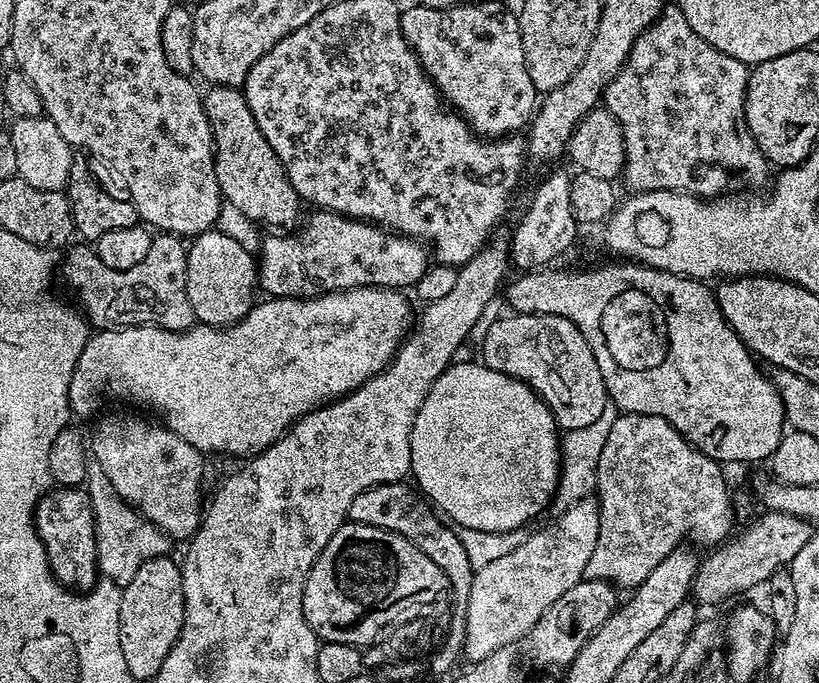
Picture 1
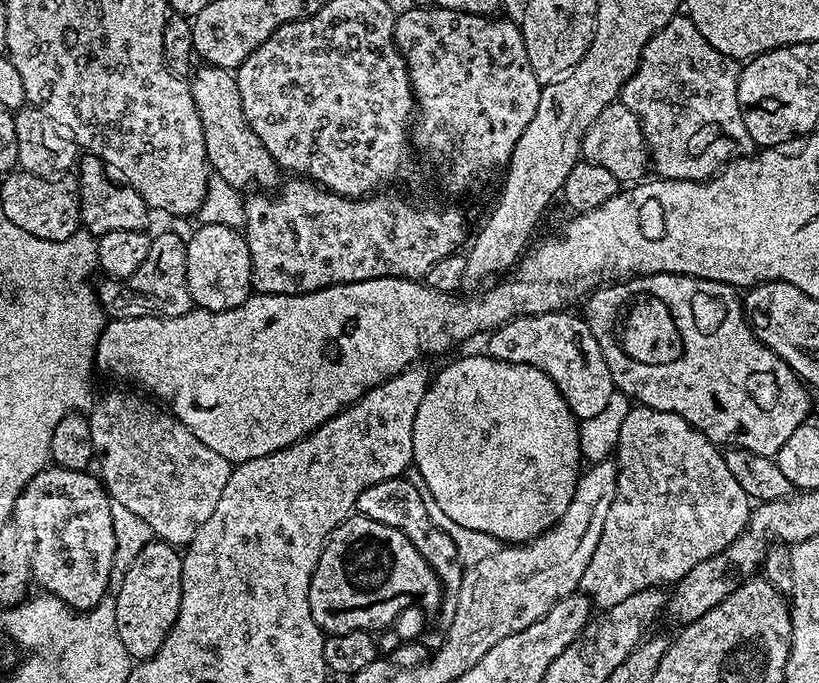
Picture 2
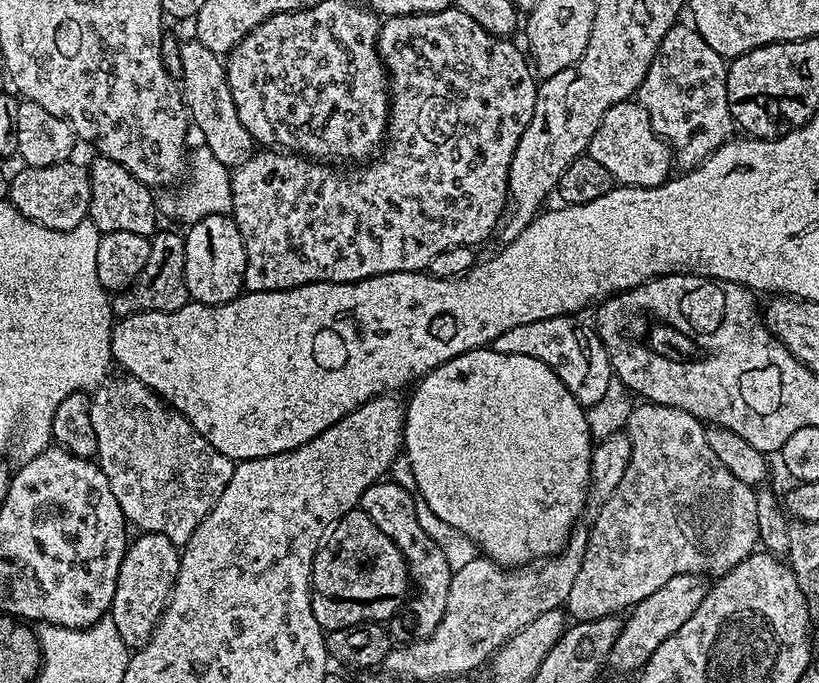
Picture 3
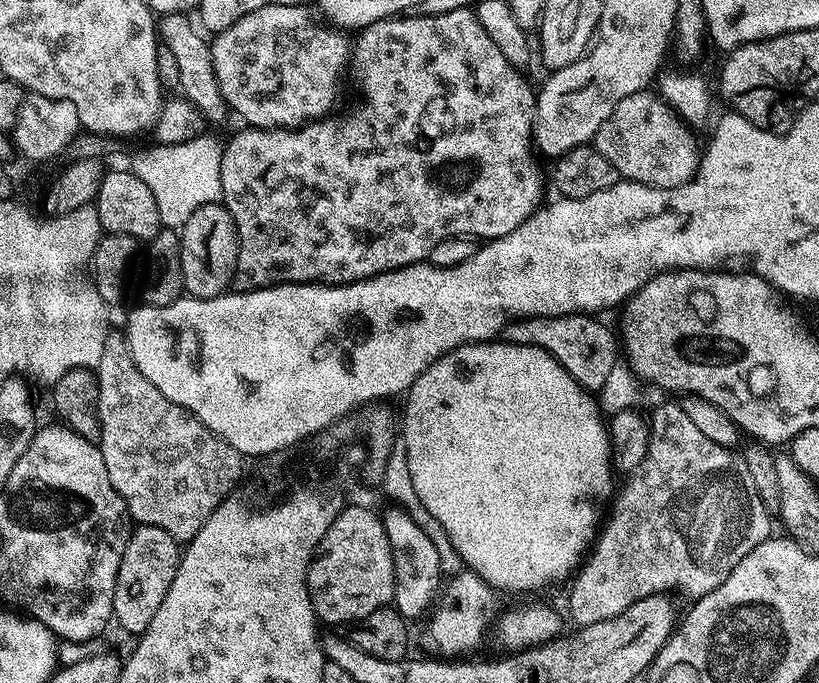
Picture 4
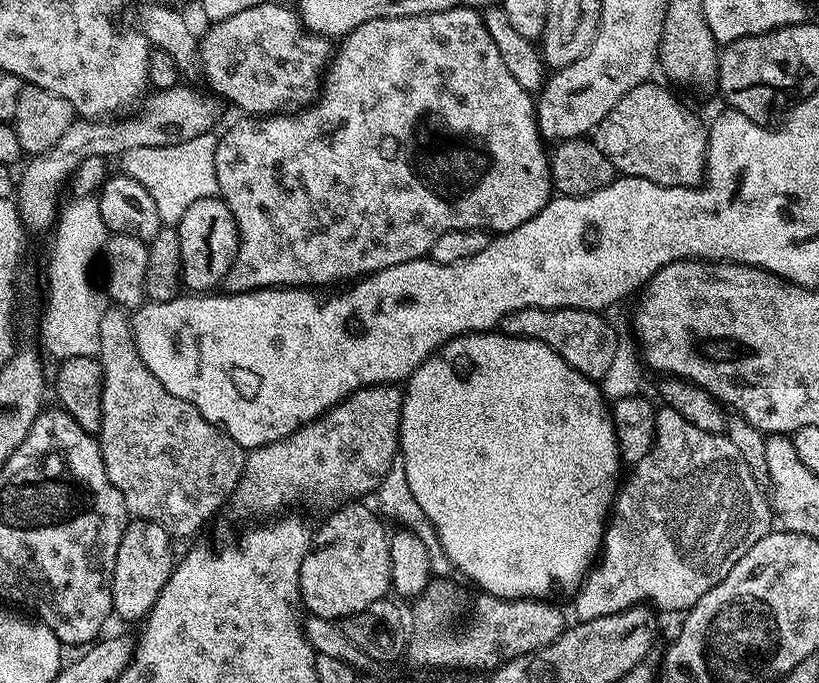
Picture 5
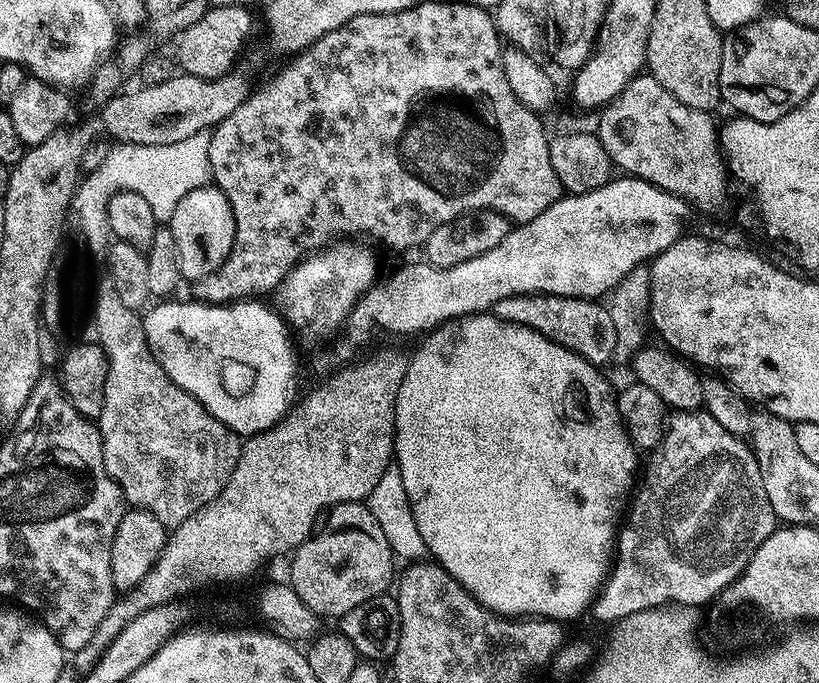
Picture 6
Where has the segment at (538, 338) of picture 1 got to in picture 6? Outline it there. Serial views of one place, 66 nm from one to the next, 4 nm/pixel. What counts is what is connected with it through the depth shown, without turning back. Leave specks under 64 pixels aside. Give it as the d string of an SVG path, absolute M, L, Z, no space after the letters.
M514 296L496 305L494 314L509 325L517 324L538 330L538 334L547 340L566 346L566 350L586 358L594 365L607 365L616 355L614 322L603 303L565 296Z

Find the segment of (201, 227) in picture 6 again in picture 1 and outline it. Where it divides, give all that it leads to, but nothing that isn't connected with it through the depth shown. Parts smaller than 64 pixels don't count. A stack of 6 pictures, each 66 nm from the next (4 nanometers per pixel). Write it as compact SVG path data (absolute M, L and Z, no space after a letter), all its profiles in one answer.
M209 230L188 244L186 290L190 294L192 315L199 323L222 328L246 315L254 303L252 295L258 292L258 264L253 253L242 250L225 232Z

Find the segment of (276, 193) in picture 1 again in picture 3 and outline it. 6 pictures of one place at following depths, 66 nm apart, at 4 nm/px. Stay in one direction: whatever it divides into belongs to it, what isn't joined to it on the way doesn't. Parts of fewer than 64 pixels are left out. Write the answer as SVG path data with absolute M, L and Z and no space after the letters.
M195 38L186 39L180 45L182 58L182 74L178 78L182 85L184 103L188 109L191 123L200 131L203 147L218 158L218 162L229 166L247 160L254 151L252 135L242 126L242 118L238 118L238 106L234 106L234 94L230 94L228 70L221 53L202 46Z

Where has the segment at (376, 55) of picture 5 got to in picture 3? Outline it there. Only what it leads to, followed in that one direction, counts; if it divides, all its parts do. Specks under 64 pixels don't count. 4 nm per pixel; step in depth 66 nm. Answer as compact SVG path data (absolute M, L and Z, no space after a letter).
M455 6L443 8L441 12L387 17L380 25L376 48L380 52L380 60L384 63L384 71L390 81L390 111L386 143L375 159L357 167L360 168L357 172L339 172L336 169L339 167L313 162L303 154L287 150L256 150L247 160L231 169L230 215L242 234L242 242L248 255L248 265L244 271L245 289L249 292L281 292L287 288L300 288L303 284L353 284L355 280L365 280L391 272L422 272L427 269L430 258L442 254L442 250L450 250L463 244L477 246L476 244L482 243L491 232L493 235L501 223L505 208L508 207L510 162L526 126L530 126L538 87L537 77L525 53L520 53L512 42L511 39L482 30L482 26L478 26L478 22L470 18L470 14L462 14Z

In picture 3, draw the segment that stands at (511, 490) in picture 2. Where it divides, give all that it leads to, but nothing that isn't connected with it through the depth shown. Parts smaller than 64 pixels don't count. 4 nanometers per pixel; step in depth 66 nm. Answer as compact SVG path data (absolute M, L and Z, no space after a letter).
M485 346L471 348L466 354L458 354L458 358L450 358L450 362L430 370L420 377L411 392L412 397L406 400L404 413L403 451L414 470L416 492L430 506L430 510L472 540L487 559L509 570L518 569L533 561L548 560L557 552L563 551L577 527L576 519L584 510L584 500L580 496L587 497L590 492L594 441L592 431L588 428L588 413L584 405L577 402L570 390L566 390L562 378L558 378L558 374L554 374L554 370L546 366L546 362L538 362L538 358L530 358L530 354L502 354Z

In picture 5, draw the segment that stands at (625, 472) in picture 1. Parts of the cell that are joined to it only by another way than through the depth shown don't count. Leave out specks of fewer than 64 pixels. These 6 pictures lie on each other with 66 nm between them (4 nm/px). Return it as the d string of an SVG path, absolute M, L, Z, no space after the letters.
M664 406L656 412L652 448L629 472L632 473L628 481L626 476L617 491L600 555L574 593L577 621L618 614L649 602L657 609L683 613L695 606L702 594L718 586L754 542L773 531L774 513L769 497L754 480L738 448L724 434L698 430L678 410Z

